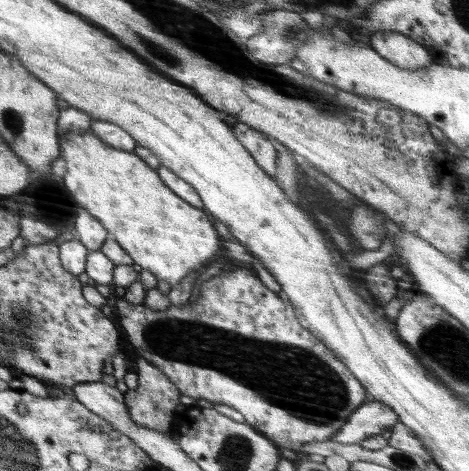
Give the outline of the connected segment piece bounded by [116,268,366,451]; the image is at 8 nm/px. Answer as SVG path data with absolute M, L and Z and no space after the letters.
M248 269L222 272L199 287L196 300L186 301L183 305L171 304L161 311L144 304L131 305L123 297L119 297L116 304L120 325L136 353L172 378L171 381L180 386L178 389L184 390L185 396L232 407L266 438L294 451L308 442L331 440L360 404L365 404L366 388L351 375L350 368L302 326L291 302L280 300Z

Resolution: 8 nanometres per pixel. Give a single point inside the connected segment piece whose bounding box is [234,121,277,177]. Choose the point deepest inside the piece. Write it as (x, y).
(259, 145)

